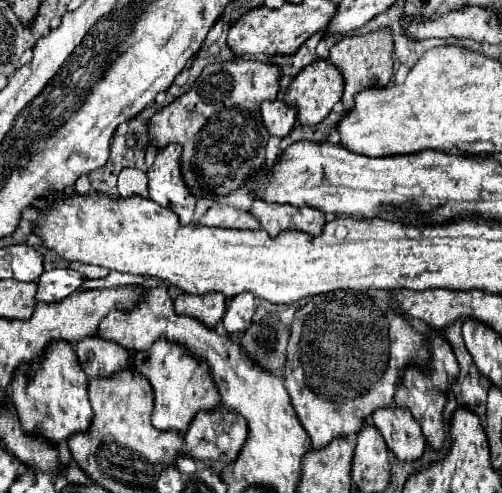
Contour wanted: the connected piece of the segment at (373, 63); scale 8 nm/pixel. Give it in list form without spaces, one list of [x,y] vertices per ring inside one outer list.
[[[378,29],[370,31],[366,35],[356,35],[356,37],[342,37],[332,49],[330,49],[330,61],[340,69],[344,77],[344,95],[342,101],[346,105],[346,111],[354,105],[354,95],[374,81],[378,85],[388,85],[392,81],[394,73],[394,63],[392,63],[392,51],[394,51],[394,41],[392,41],[392,29]]]

